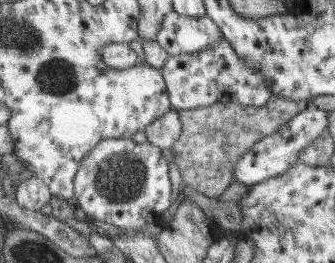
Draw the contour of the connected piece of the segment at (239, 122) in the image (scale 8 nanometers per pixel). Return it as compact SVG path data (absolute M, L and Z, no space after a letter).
M274 95L262 107L246 105L237 101L219 101L210 105L193 109L178 109L182 120L182 135L171 148L175 162L180 168L183 184L191 182L201 184L193 189L203 195L217 199L229 188L229 184L237 181L234 176L239 159L265 137L277 132L285 122L311 106L310 100L293 100Z

